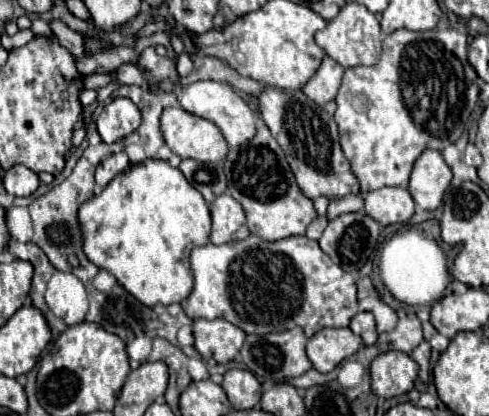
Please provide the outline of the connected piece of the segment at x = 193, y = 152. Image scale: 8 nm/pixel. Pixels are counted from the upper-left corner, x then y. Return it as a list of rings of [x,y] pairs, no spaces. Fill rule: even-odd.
[[[180,106],[166,108],[160,124],[166,144],[182,158],[192,158],[198,162],[222,162],[228,154],[228,144],[220,128]]]

